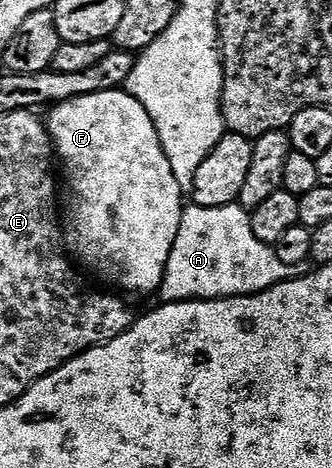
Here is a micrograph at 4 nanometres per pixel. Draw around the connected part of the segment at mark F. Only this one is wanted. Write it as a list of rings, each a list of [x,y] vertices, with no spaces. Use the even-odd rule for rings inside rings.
[[[122,89],[119,91],[91,93],[87,97],[75,97],[71,101],[63,101],[56,104],[49,113],[50,115],[47,115],[47,126],[49,135],[53,138],[55,155],[59,160],[60,166],[61,163],[65,166],[65,179],[69,182],[69,195],[73,198],[74,205],[77,206],[77,211],[69,211],[66,215],[64,212],[63,215],[68,229],[64,234],[63,242],[68,254],[79,263],[80,261],[86,263],[91,270],[98,271],[101,275],[106,275],[115,286],[122,287],[122,289],[117,288],[122,292],[134,291],[137,295],[149,295],[152,291],[153,294],[160,292],[161,282],[167,269],[167,261],[171,257],[171,249],[175,245],[175,237],[179,233],[181,212],[183,210],[183,202],[181,203],[183,192],[179,181],[175,181],[175,173],[171,173],[171,161],[167,161],[167,153],[163,153],[161,142],[159,141],[159,133],[147,113],[147,109],[135,96],[129,94],[128,90]]]

